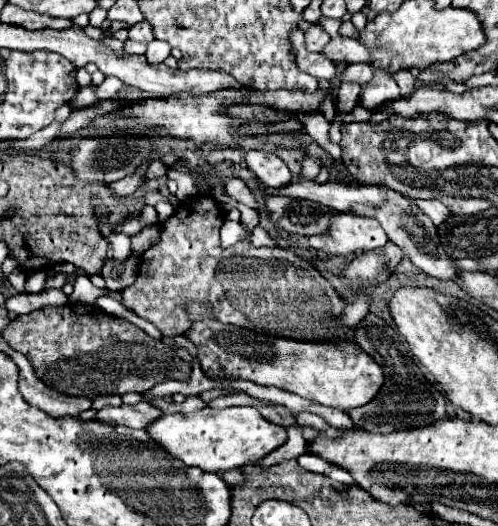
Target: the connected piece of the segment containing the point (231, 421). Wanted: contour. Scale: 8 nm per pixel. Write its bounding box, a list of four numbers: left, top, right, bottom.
[147,407,287,473]

